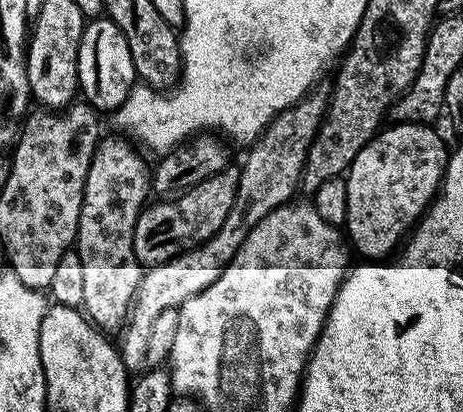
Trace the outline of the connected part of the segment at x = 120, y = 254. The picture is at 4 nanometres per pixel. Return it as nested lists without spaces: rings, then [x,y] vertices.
[[[103,137],[94,149],[84,184],[76,239],[76,249],[84,264],[81,309],[103,332],[121,331],[130,317],[130,308],[144,273],[142,263],[134,254],[134,233],[138,217],[148,202],[146,193],[149,195],[152,190],[152,174],[148,162],[146,166],[142,159],[143,151],[129,137],[117,137]]]

